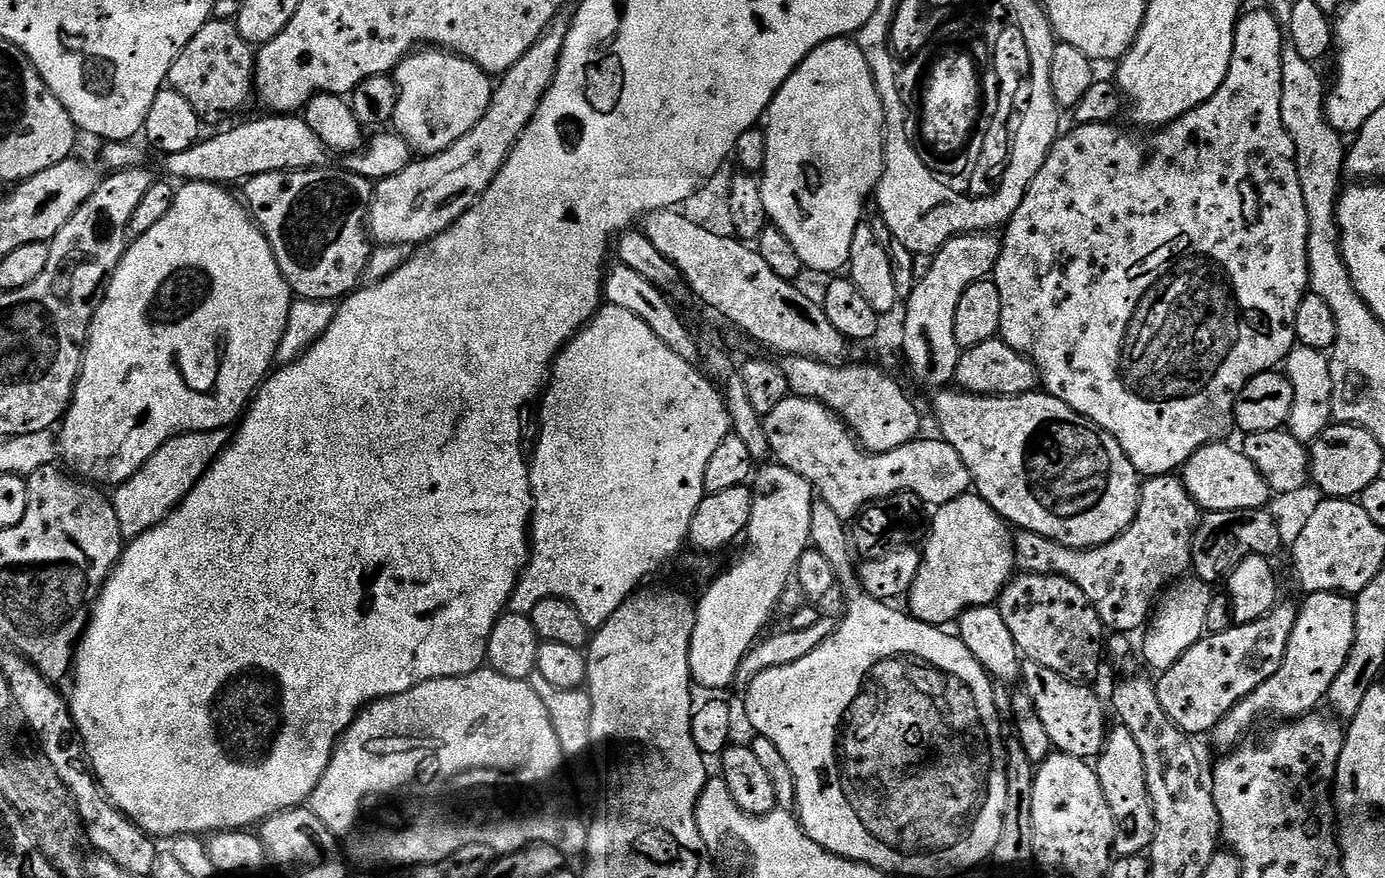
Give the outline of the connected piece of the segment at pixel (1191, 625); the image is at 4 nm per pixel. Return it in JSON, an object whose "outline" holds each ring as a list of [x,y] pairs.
{"outline":[[[1195,574],[1185,575],[1164,589],[1157,599],[1152,615],[1143,629],[1144,635],[1144,660],[1150,667],[1156,668],[1157,673],[1166,671],[1190,646],[1203,640],[1206,635],[1204,627],[1208,624],[1208,611],[1212,608],[1213,585],[1207,584]]]}

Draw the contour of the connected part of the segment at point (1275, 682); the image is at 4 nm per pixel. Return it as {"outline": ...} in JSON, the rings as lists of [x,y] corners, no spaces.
{"outline":[[[1309,592],[1303,598],[1304,605],[1299,605],[1290,642],[1278,670],[1244,700],[1239,700],[1212,729],[1210,739],[1224,748],[1220,750],[1234,748],[1255,725],[1252,723],[1256,716],[1264,716],[1267,712],[1280,716],[1276,718],[1307,716],[1319,705],[1316,704],[1319,700],[1327,697],[1334,678],[1338,678],[1338,670],[1342,670],[1350,654],[1356,633],[1355,599],[1339,592]]]}

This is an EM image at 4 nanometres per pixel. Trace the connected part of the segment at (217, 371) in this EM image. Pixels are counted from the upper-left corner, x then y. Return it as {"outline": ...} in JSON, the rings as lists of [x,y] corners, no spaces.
{"outline":[[[184,182],[176,188],[174,206],[170,206],[166,218],[146,230],[146,234],[135,237],[127,245],[120,265],[112,273],[101,299],[88,326],[88,342],[84,346],[84,360],[80,363],[80,376],[72,390],[72,405],[64,413],[58,428],[58,452],[63,463],[77,477],[96,486],[119,486],[125,484],[141,466],[168,440],[182,436],[186,432],[219,432],[227,429],[227,424],[235,425],[243,417],[251,399],[261,384],[268,379],[277,363],[276,352],[284,332],[288,328],[288,315],[292,309],[294,293],[288,287],[286,278],[280,273],[274,250],[264,237],[264,231],[256,225],[247,207],[239,199],[231,196],[227,187],[206,182]]]}

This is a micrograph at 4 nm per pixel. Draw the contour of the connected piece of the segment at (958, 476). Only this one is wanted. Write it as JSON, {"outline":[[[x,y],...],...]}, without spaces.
{"outline":[[[789,394],[782,402],[778,402],[778,406],[774,406],[774,410],[763,417],[763,422],[775,463],[806,478],[814,486],[819,499],[824,500],[826,506],[830,506],[830,510],[834,510],[834,514],[838,514],[838,518],[845,522],[855,521],[861,509],[886,496],[911,494],[916,498],[921,496],[931,506],[939,506],[956,496],[965,495],[973,487],[972,476],[966,470],[958,450],[954,450],[954,446],[942,438],[917,438],[906,446],[898,446],[898,450],[867,452],[836,413],[831,412],[822,402],[795,394]]]}

